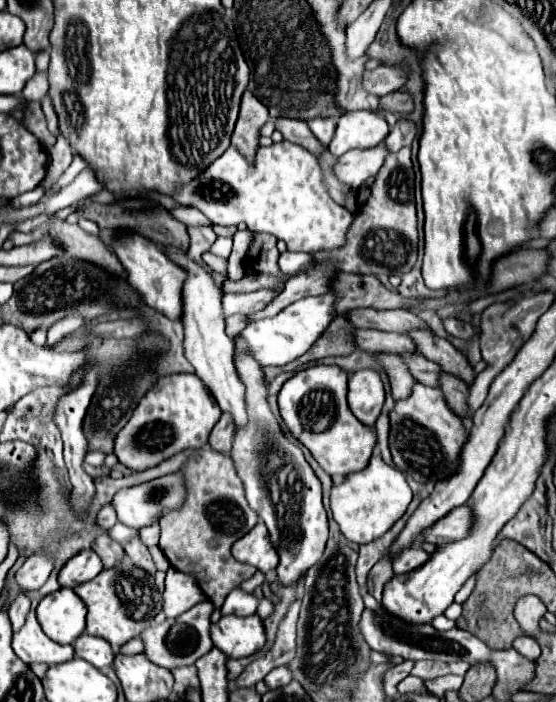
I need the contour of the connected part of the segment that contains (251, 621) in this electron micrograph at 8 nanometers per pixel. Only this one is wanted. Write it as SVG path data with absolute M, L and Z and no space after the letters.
M222 616L210 626L210 636L228 658L244 658L264 646L264 628L258 616Z

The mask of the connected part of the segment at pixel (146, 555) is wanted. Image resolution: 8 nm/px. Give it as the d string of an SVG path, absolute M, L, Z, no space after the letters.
M134 538L134 540L126 542L126 544L124 544L124 550L126 550L128 558L130 558L138 568L142 568L144 572L156 574L156 566L154 566L154 562L152 562L152 558L150 558L150 552L148 552L148 548L140 542L140 538Z

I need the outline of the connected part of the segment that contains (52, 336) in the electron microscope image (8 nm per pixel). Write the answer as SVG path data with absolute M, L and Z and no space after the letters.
M76 316L76 318L66 318L66 320L62 320L62 322L58 322L56 326L52 326L50 330L48 330L48 338L46 338L46 346L50 348L50 346L54 346L60 338L64 338L66 334L72 334L74 330L78 330L82 326L82 320Z

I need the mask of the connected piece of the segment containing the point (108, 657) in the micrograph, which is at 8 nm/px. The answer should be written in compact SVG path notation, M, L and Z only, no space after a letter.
M82 634L76 644L74 644L76 656L82 660L88 660L90 664L94 664L98 670L104 666L110 666L114 662L114 650L110 644L106 644L106 640L90 636L90 634Z

